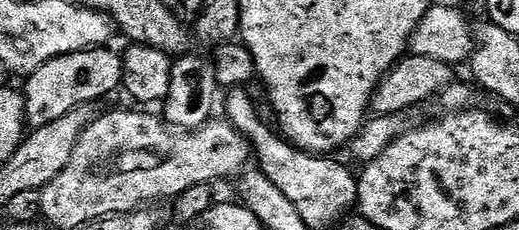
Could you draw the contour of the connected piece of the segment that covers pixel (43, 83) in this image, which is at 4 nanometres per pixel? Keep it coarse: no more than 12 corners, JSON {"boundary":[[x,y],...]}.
{"boundary":[[106,47],[56,57],[25,80],[26,123],[43,127],[123,86]]}

